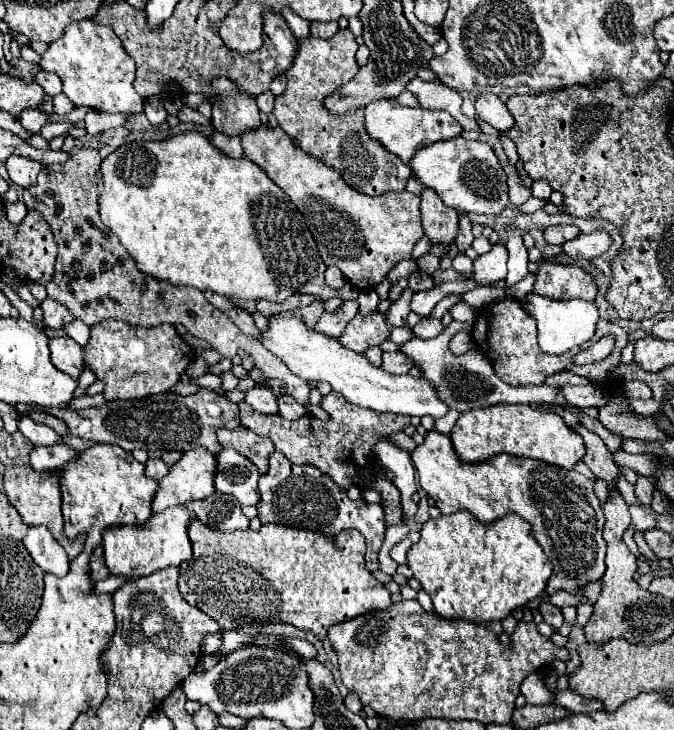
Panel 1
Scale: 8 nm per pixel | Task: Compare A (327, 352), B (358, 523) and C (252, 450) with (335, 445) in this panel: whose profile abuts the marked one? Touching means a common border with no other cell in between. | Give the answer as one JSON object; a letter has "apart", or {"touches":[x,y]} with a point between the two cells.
{"A":{"touches":[366,407]},"B":{"touches":[314,466]},"C":{"touches":[260,435]}}

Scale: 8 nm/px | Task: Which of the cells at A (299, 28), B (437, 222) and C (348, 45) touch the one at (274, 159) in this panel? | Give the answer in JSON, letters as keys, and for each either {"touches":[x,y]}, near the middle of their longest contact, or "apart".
{"A":"apart","B":{"touches":[420,217]},"C":{"touches":[334,168]}}

